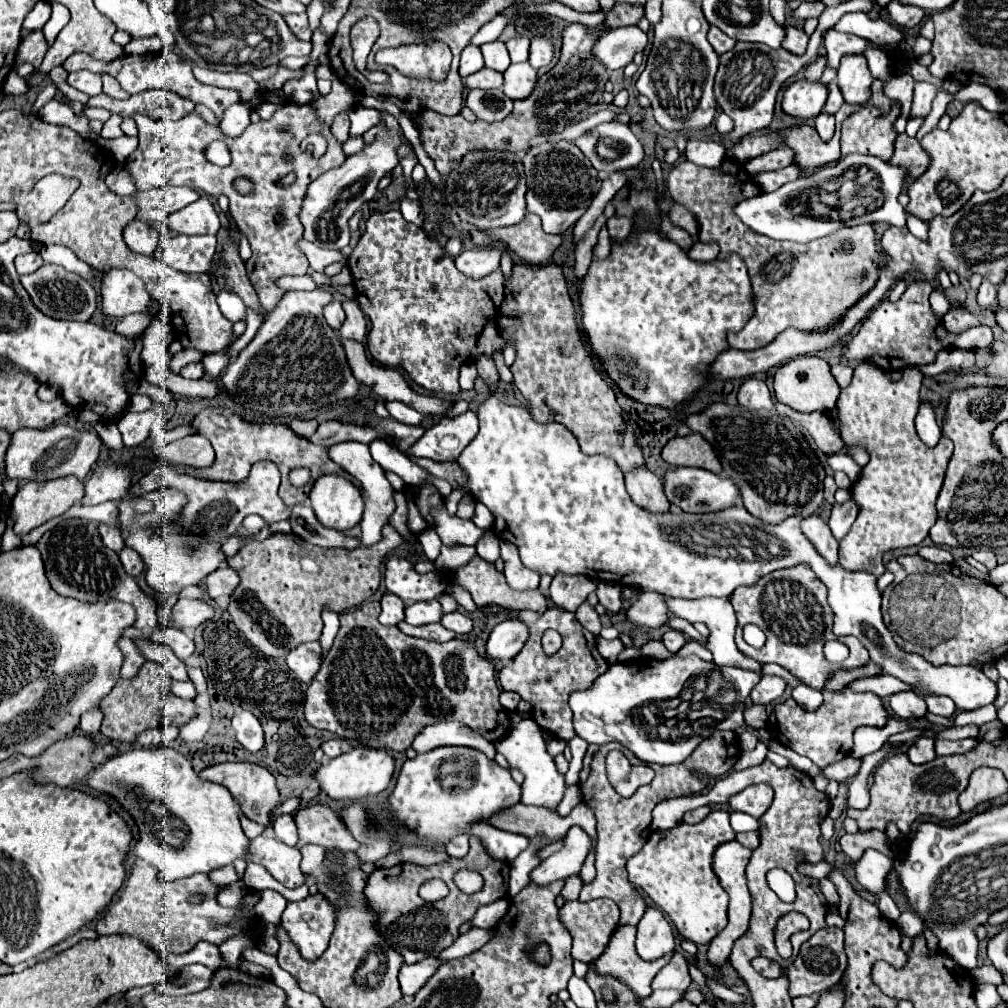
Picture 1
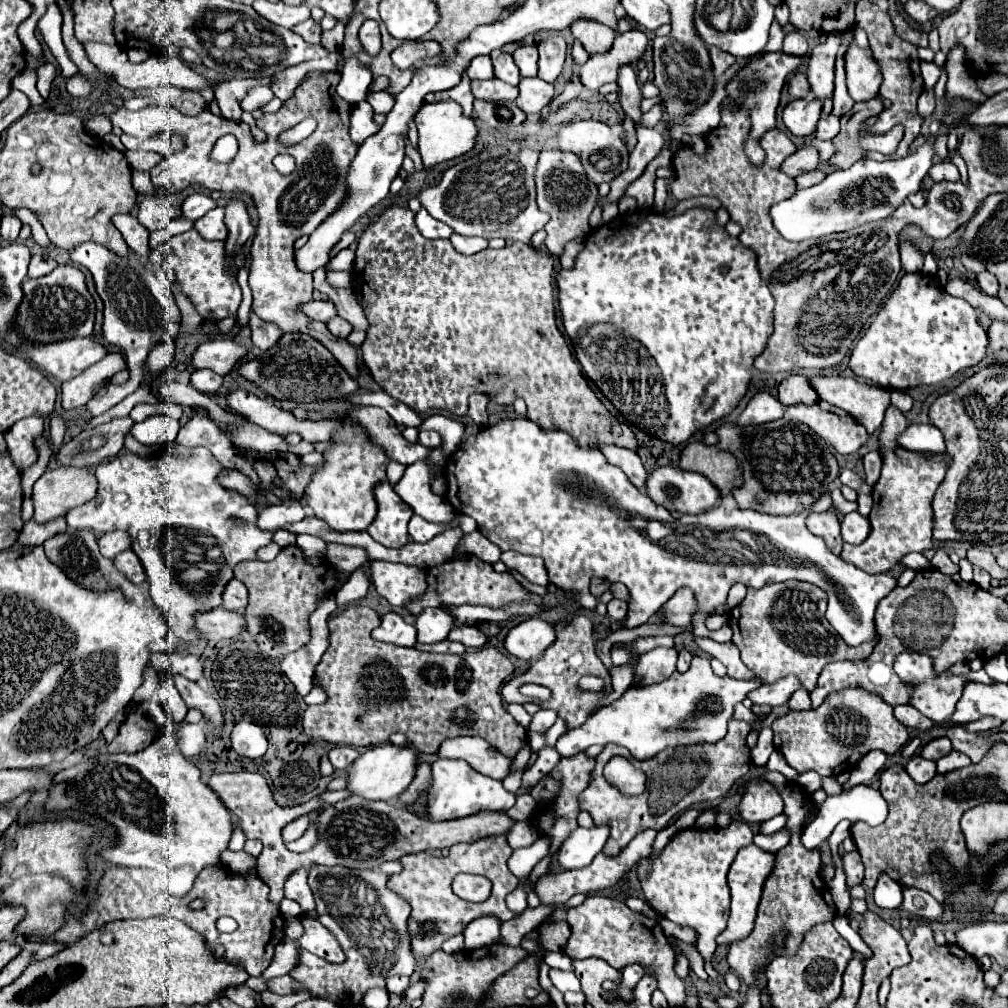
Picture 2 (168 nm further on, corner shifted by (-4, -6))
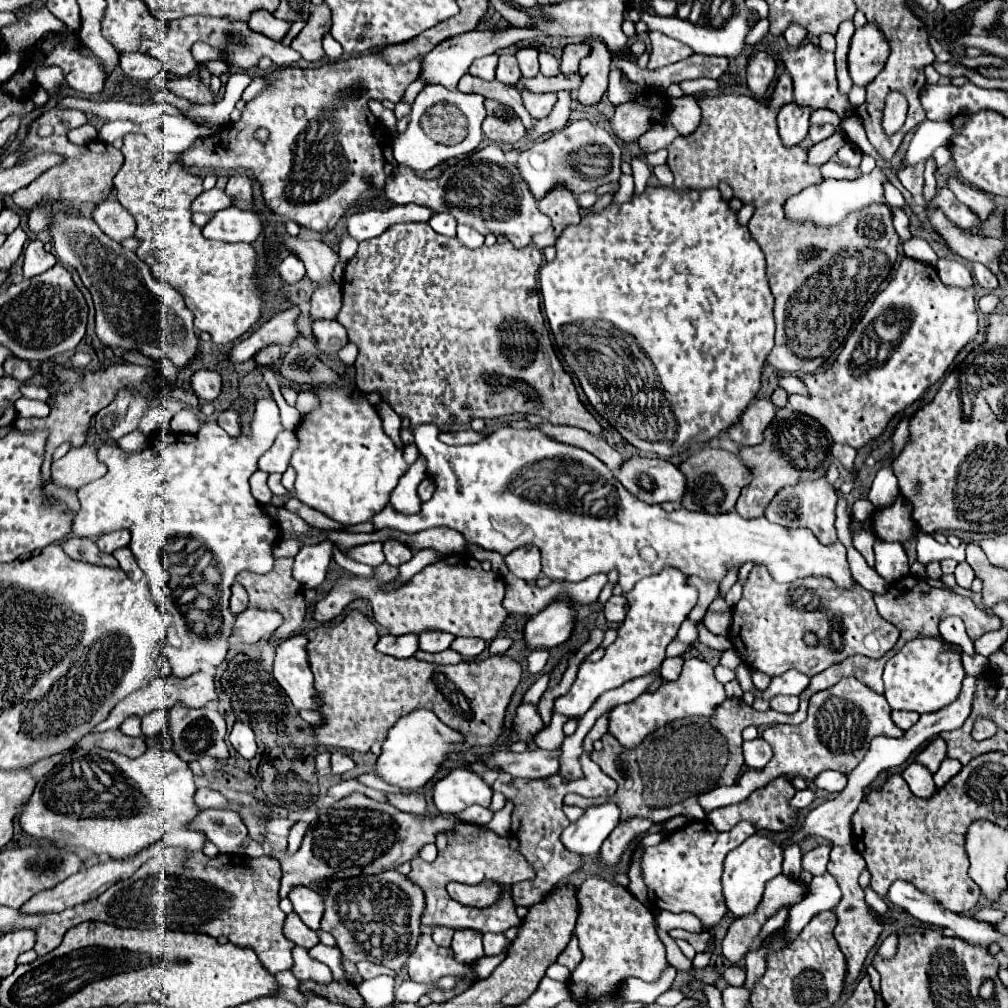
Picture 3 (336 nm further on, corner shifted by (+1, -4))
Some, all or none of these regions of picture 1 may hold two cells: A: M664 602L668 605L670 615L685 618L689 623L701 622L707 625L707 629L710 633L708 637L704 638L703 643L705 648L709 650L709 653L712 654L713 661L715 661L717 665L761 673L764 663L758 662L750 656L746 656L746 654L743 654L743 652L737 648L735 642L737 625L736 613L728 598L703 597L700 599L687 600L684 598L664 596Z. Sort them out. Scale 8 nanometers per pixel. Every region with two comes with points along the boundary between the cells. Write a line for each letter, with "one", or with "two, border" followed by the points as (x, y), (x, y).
A: one

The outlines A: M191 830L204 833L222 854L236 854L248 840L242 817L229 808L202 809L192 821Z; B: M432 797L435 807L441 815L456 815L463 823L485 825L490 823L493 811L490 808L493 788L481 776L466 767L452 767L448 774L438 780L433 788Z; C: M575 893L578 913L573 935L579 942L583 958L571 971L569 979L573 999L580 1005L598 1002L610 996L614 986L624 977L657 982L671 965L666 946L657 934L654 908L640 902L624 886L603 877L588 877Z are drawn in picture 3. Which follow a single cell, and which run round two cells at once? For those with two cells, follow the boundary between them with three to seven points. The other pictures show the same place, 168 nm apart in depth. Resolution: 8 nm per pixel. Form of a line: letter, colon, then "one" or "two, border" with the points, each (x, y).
A: one
B: two, border (489, 807), (475, 804), (465, 807), (455, 814)
C: one

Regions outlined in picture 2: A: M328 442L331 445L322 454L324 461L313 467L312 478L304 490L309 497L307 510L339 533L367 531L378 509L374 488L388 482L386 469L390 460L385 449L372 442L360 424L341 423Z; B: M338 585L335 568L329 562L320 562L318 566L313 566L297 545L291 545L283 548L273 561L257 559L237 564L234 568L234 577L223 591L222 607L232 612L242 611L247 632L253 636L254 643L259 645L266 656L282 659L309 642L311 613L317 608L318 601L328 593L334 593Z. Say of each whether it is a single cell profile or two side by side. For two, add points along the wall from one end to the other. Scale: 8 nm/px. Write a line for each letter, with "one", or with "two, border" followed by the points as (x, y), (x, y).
A: one
B: two, border (233, 577), (238, 579), (247, 590), (247, 602), (243, 611)

